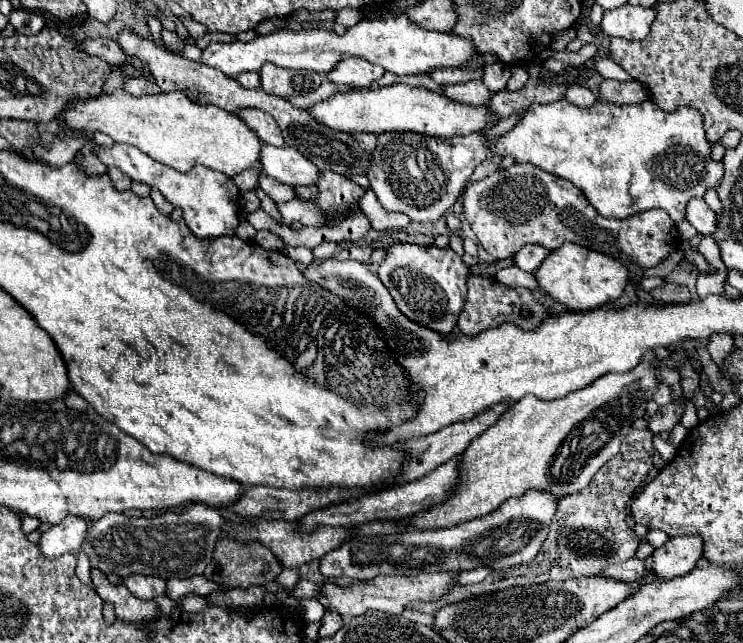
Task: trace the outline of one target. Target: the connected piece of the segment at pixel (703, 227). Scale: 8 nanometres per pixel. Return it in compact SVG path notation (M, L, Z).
M692 199L686 205L686 219L700 235L712 235L716 231L716 215L704 199Z

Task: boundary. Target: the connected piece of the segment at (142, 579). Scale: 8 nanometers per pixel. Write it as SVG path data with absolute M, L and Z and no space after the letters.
M130 575L128 579L122 579L122 583L126 585L126 589L136 595L138 599L154 599L156 595L164 593L166 589L166 581L160 577L146 577L146 575Z

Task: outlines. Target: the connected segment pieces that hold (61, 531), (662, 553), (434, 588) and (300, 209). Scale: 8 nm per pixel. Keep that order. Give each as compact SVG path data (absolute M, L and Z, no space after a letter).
M76 515L66 517L62 523L54 525L42 535L40 551L50 559L60 557L64 553L76 553L80 549L80 543L84 543L84 539L88 537L90 525L90 521L76 519Z
M698 535L670 537L666 545L658 547L652 553L654 557L652 571L662 579L686 575L700 561L702 549L704 549L704 539L698 539Z
M436 571L436 573L420 573L420 575L378 575L372 581L364 581L364 583L354 583L348 589L340 589L334 583L326 583L322 587L322 595L320 595L320 603L332 611L338 611L342 617L356 617L362 615L370 609L378 609L378 611L388 611L394 615L400 615L408 603L418 601L418 603L434 603L438 599L442 599L456 583L456 577L460 575L460 571Z
M292 199L284 205L278 205L278 209L280 209L286 225L290 225L292 221L300 221L302 225L320 227L326 221L324 213L314 203L308 203L308 201L302 201L302 199Z

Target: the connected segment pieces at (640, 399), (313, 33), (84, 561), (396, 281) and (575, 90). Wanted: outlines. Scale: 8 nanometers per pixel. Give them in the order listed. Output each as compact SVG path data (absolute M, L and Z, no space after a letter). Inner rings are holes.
M642 361L630 373L608 373L556 401L540 401L526 395L488 427L462 453L460 485L450 501L408 519L416 529L452 527L468 519L492 513L510 497L528 489L570 495L584 489L594 473L620 451L620 441L636 419L646 413L646 403L660 387L652 363Z
M404 11L396 15L382 15L378 19L362 19L354 27L350 27L342 37L324 31L324 29L310 29L310 31L274 31L268 35L260 35L250 43L234 41L234 43L210 43L200 63L222 71L230 79L238 77L244 71L260 71L264 63L274 63L284 69L310 69L320 75L328 75L340 63L340 59L360 57L374 65L384 67L384 71L394 75L430 75L436 69L462 69L480 53L476 45L460 35L442 33L442 31L428 31L418 27L404 15Z
M84 551L78 553L78 565L76 565L76 575L80 577L82 583L90 585L92 587L92 581L90 581L90 563L88 563L88 555L84 555Z
M394 243L386 249L386 255L386 261L378 267L378 277L390 291L398 309L414 323L422 323L440 335L452 333L464 307L466 277L470 273L462 257L448 247L438 249L412 243Z
M572 85L572 87L566 91L566 101L570 101L570 103L576 105L576 107L590 107L590 105L594 105L596 95L594 95L590 89L586 89L586 87Z

